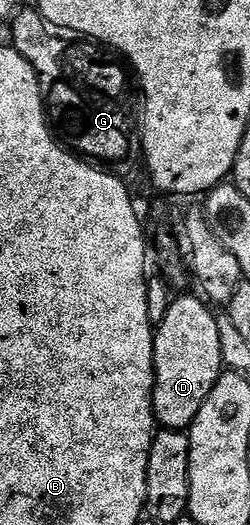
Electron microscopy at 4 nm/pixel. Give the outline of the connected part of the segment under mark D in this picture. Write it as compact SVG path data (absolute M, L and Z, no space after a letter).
M200 295L181 296L170 303L167 318L153 334L153 419L165 430L188 430L207 394L221 376L218 317Z

